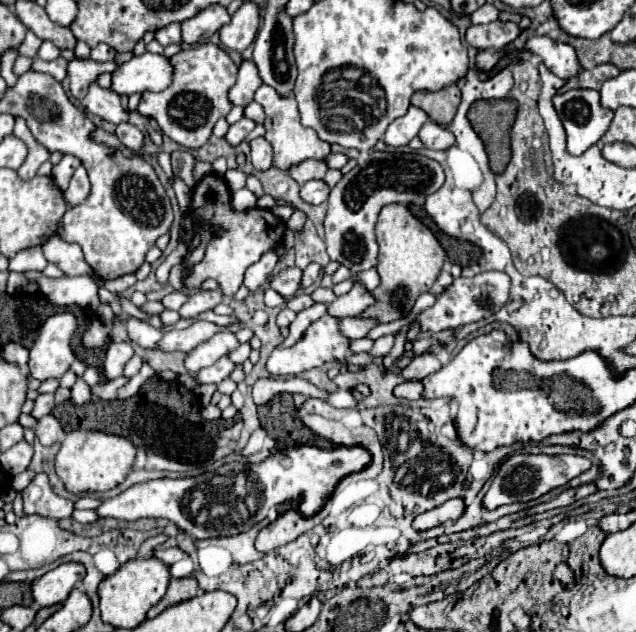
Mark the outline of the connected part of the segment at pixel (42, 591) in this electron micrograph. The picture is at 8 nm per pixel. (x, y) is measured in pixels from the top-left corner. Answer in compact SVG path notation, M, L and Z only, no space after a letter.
M68 562L60 564L58 568L46 572L42 578L38 578L32 584L32 598L38 606L52 606L58 602L64 602L72 588L84 578L86 570L82 564Z

